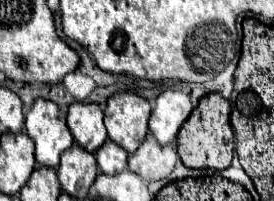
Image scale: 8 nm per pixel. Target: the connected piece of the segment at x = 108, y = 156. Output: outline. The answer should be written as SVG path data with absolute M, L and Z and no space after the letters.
M106 140L102 148L96 152L96 160L102 174L116 174L126 168L128 152L124 152L124 148L120 148L116 142Z

